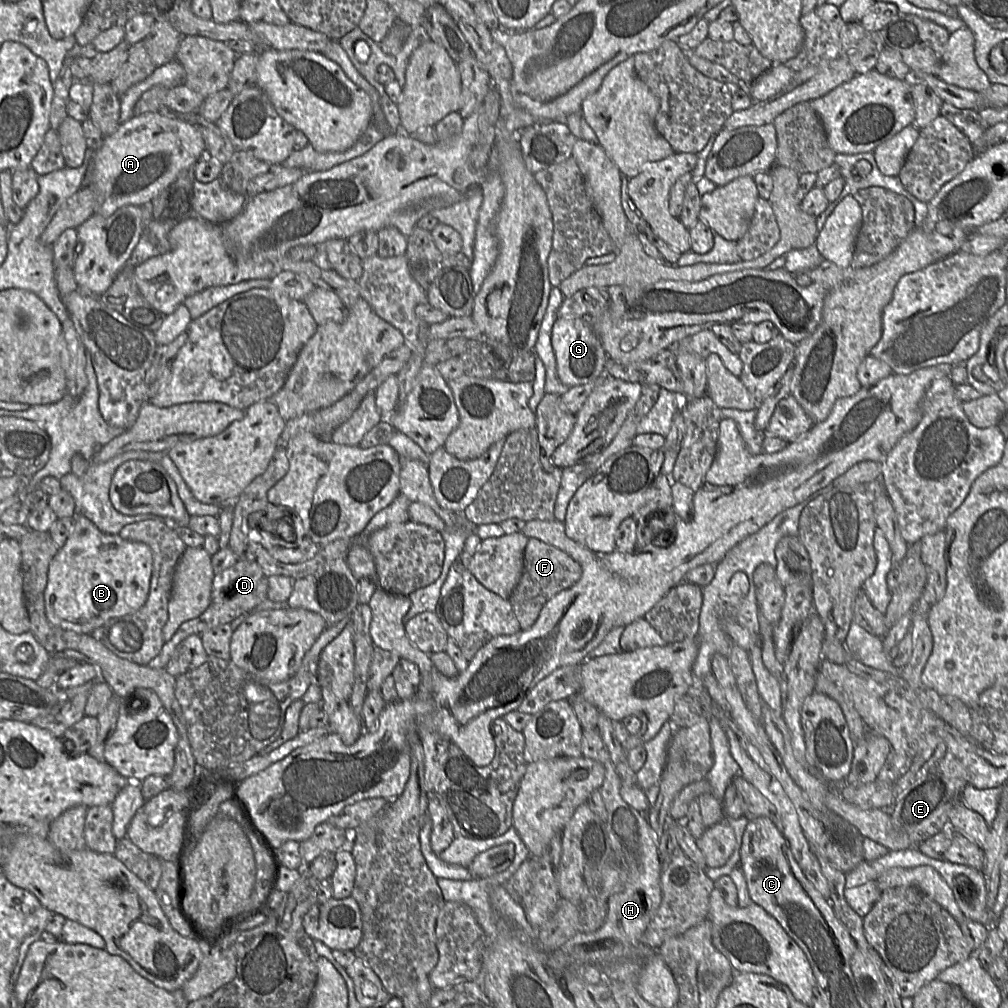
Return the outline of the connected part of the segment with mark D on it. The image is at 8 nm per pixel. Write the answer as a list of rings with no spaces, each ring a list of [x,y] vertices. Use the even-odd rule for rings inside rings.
[[[237,559],[229,568],[215,574],[212,582],[211,601],[207,609],[199,616],[183,622],[172,638],[163,644],[160,653],[147,665],[151,668],[165,668],[176,646],[189,635],[202,633],[230,623],[232,620],[250,611],[267,598],[268,576],[266,576],[255,560]]]

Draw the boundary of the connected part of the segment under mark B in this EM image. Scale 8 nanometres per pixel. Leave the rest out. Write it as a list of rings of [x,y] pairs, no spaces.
[[[82,514],[72,518],[70,535],[49,565],[45,611],[51,624],[90,634],[108,620],[135,612],[146,602],[153,557],[151,548],[143,542],[104,533]]]

